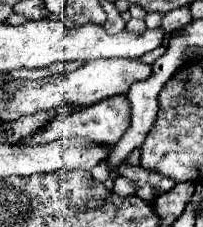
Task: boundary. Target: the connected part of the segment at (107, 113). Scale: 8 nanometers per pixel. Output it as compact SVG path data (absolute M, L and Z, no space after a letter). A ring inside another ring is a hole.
M113 96L113 98L105 98L105 100L97 102L97 106L89 106L89 108L83 108L79 112L53 118L51 122L47 122L47 126L37 130L37 134L31 134L29 138L23 138L19 144L27 144L27 146L31 146L31 144L49 144L49 142L59 140L59 138L79 136L79 138L89 138L91 142L95 142L99 146L113 146L125 134L129 124L131 124L129 102L125 100L125 96Z

